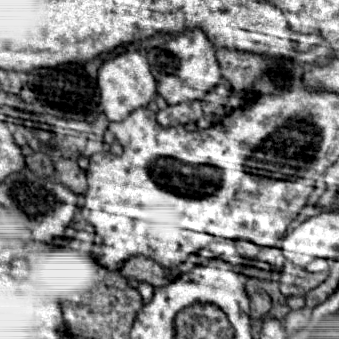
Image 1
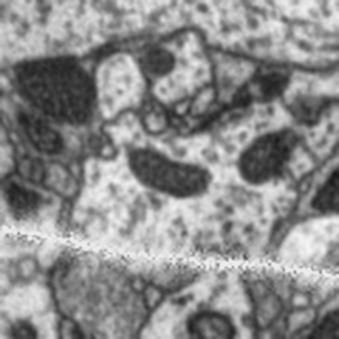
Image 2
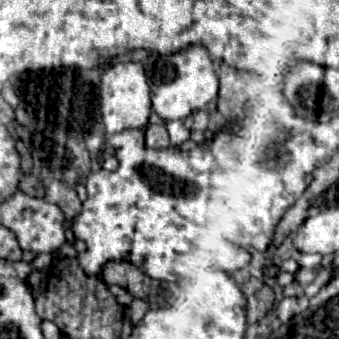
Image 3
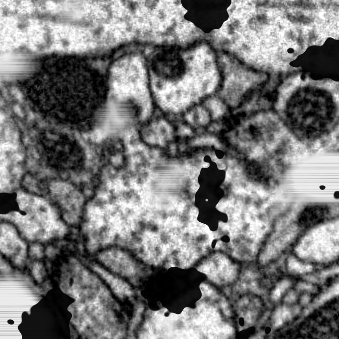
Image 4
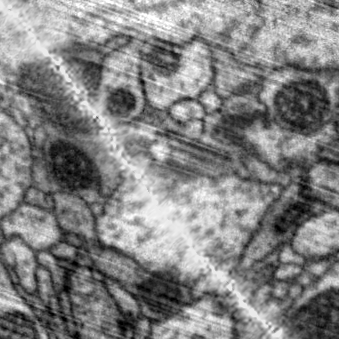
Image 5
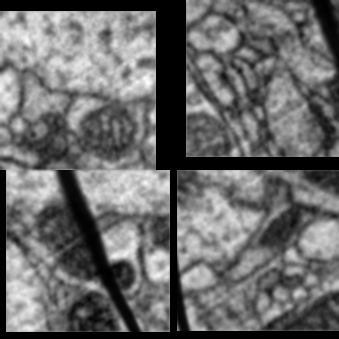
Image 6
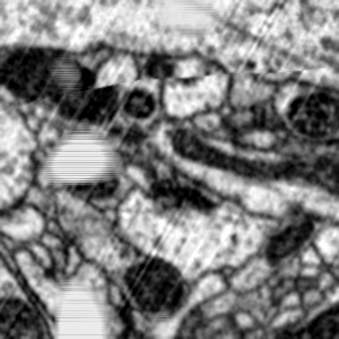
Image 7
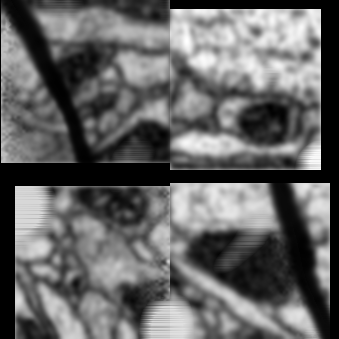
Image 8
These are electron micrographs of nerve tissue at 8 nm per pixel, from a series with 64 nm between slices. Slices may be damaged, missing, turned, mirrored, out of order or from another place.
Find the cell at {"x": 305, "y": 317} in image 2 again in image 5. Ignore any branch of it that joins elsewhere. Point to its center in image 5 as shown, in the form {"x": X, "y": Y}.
{"x": 274, "y": 308}

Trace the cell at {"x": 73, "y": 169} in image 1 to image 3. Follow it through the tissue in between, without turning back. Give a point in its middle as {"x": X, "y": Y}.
{"x": 65, "y": 198}

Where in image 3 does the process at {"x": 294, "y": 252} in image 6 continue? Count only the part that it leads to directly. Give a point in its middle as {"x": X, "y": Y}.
{"x": 305, "y": 260}

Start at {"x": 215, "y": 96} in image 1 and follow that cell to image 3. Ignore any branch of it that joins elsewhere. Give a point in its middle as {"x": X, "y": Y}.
{"x": 198, "y": 122}

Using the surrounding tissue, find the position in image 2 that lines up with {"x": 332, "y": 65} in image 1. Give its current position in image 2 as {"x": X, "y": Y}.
{"x": 324, "y": 63}

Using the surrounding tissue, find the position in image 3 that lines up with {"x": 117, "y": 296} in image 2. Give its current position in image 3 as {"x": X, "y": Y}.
{"x": 105, "y": 304}

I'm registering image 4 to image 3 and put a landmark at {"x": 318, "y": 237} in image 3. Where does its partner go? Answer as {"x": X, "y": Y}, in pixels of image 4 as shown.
{"x": 314, "y": 246}

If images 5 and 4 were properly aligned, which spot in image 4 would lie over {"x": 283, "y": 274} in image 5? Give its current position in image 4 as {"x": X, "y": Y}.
{"x": 290, "y": 282}

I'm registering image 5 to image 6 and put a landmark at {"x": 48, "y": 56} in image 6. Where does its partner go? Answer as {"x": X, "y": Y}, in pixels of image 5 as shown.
{"x": 237, "y": 33}

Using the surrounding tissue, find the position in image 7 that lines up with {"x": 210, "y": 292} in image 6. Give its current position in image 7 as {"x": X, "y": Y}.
{"x": 228, "y": 295}

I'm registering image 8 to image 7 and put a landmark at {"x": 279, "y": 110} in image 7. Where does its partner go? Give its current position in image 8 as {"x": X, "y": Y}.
{"x": 225, "y": 118}

